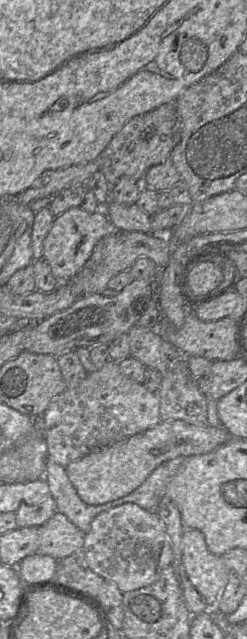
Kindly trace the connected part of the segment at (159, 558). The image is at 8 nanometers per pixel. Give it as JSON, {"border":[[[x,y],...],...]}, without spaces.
{"border":[[[126,503],[98,514],[85,533],[83,552],[89,568],[114,582],[122,593],[153,584],[161,571],[173,564],[164,524],[155,511]]]}

